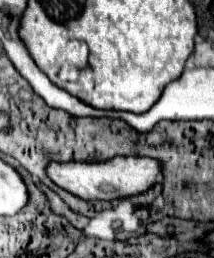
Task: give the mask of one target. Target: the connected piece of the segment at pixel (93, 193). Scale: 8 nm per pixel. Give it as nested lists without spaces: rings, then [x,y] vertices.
[[[114,156],[106,162],[66,162],[52,164],[46,168],[48,176],[54,184],[64,188],[66,192],[82,198],[82,200],[116,200],[142,194],[150,190],[162,172],[162,162],[144,156]]]

